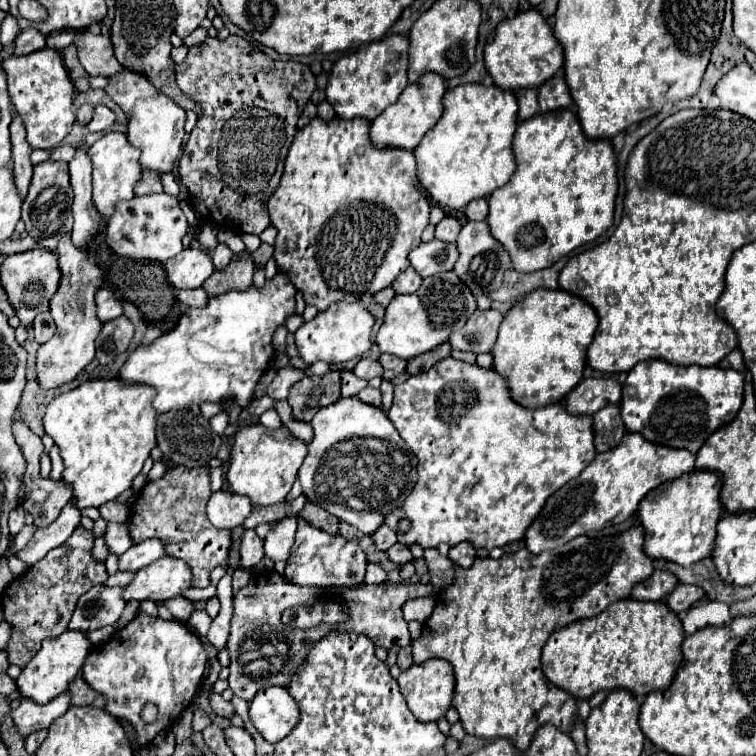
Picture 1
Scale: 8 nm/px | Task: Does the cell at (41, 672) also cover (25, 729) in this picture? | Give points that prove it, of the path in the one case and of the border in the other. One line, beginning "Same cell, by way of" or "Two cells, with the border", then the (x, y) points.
Two cells, with the border (21, 697), (29, 697), (29, 699), (36, 701), (38, 704), (44, 705), (53, 701), (57, 695), (66, 693), (69, 690)

